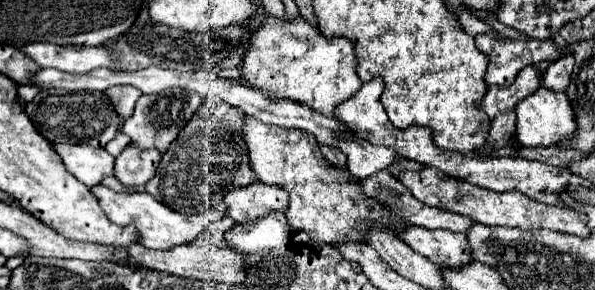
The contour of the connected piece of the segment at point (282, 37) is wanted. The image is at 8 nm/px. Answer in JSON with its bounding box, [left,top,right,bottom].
[242,16,362,118]

